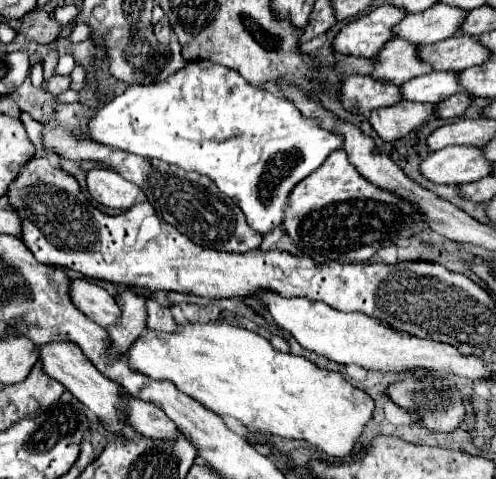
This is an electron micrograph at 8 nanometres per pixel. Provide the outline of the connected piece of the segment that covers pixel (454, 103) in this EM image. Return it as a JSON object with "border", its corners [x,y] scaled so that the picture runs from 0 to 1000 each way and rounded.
{"border":[[[938,190],[909,198],[905,207],[897,207],[893,215],[881,219],[881,244],[897,244],[897,248],[929,244],[942,232],[942,223],[950,219],[950,211],[954,211],[954,198],[942,198]]]}

